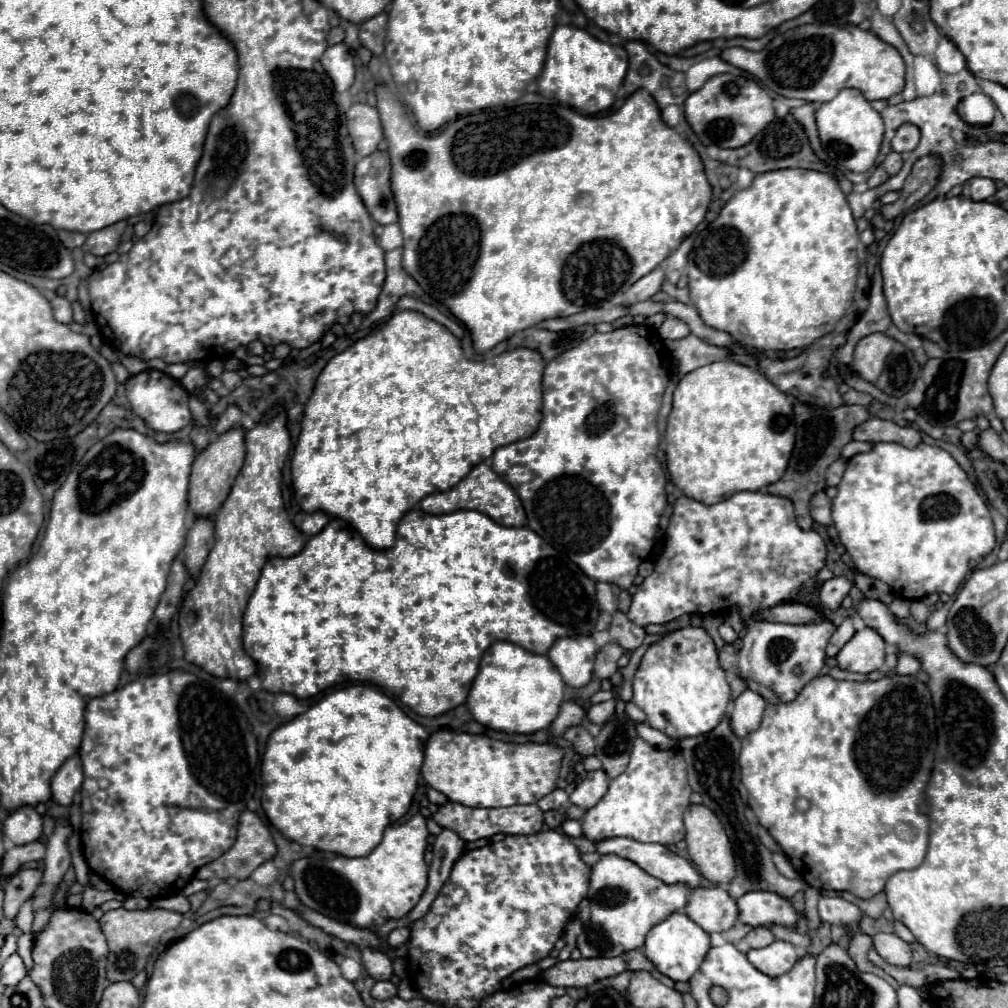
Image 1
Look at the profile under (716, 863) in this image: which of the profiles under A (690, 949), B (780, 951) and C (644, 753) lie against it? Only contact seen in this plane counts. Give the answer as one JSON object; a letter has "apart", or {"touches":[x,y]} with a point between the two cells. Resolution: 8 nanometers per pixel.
{"A":"apart","B":"apart","C":{"touches":[683,822]}}

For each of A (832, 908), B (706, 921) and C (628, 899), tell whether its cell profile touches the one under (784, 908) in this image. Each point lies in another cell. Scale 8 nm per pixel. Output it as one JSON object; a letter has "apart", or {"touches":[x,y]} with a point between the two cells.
{"A":"apart","B":{"touches":[737,910]},"C":"apart"}

